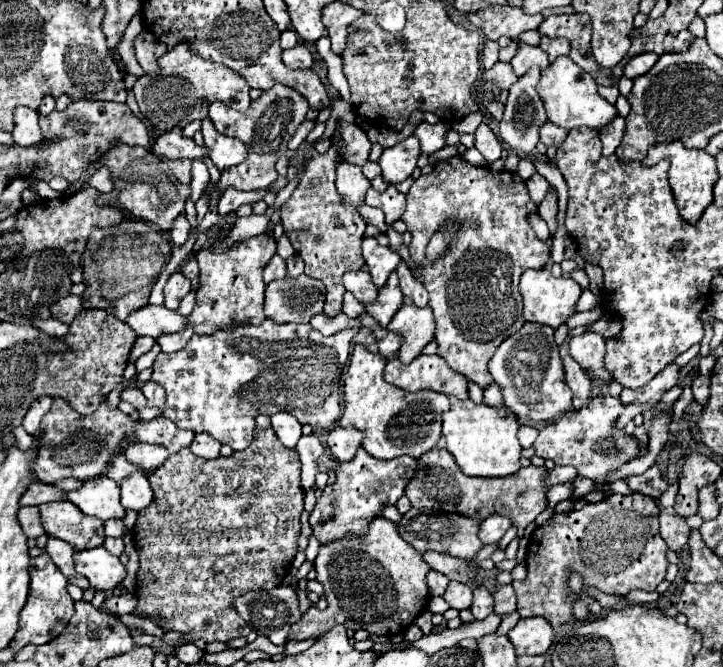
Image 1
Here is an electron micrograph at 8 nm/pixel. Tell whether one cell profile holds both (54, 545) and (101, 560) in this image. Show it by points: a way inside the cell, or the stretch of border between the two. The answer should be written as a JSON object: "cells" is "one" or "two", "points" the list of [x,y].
{"cells":"two","points":[[75,552],[74,562],[76,572],[78,574],[81,574],[82,576],[85,576],[89,580],[89,585],[92,585],[93,588]]}

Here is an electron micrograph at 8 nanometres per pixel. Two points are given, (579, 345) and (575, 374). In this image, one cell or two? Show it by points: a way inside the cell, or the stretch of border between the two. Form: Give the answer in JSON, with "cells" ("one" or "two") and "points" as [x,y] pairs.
{"cells":"two","points":[[571,338],[569,355],[572,355],[572,358],[580,363],[580,366],[586,370],[588,376],[590,376],[595,384]]}

